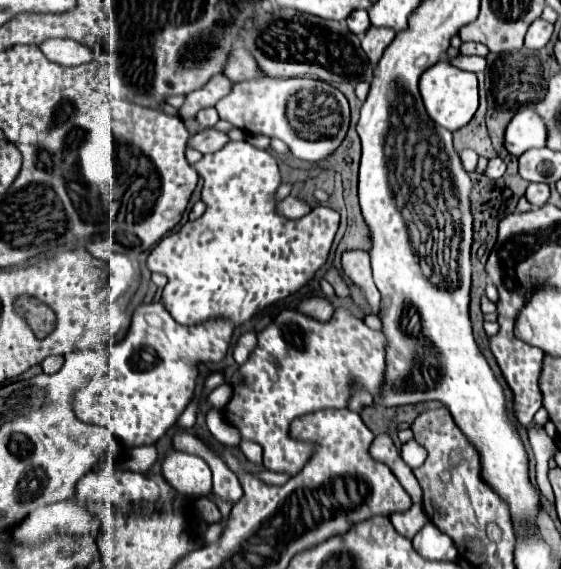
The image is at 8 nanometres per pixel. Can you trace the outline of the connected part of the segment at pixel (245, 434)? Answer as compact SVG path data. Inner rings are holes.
M336 309L332 321L318 323L298 311L280 311L276 319L258 333L258 345L248 361L240 365L240 383L234 385L234 395L224 407L226 421L240 433L242 441L258 443L264 449L264 467L270 471L284 471L296 475L316 451L316 443L300 441L290 435L294 417L328 407L348 407L354 391L368 391L380 399L386 383L386 337L364 325L346 309Z

